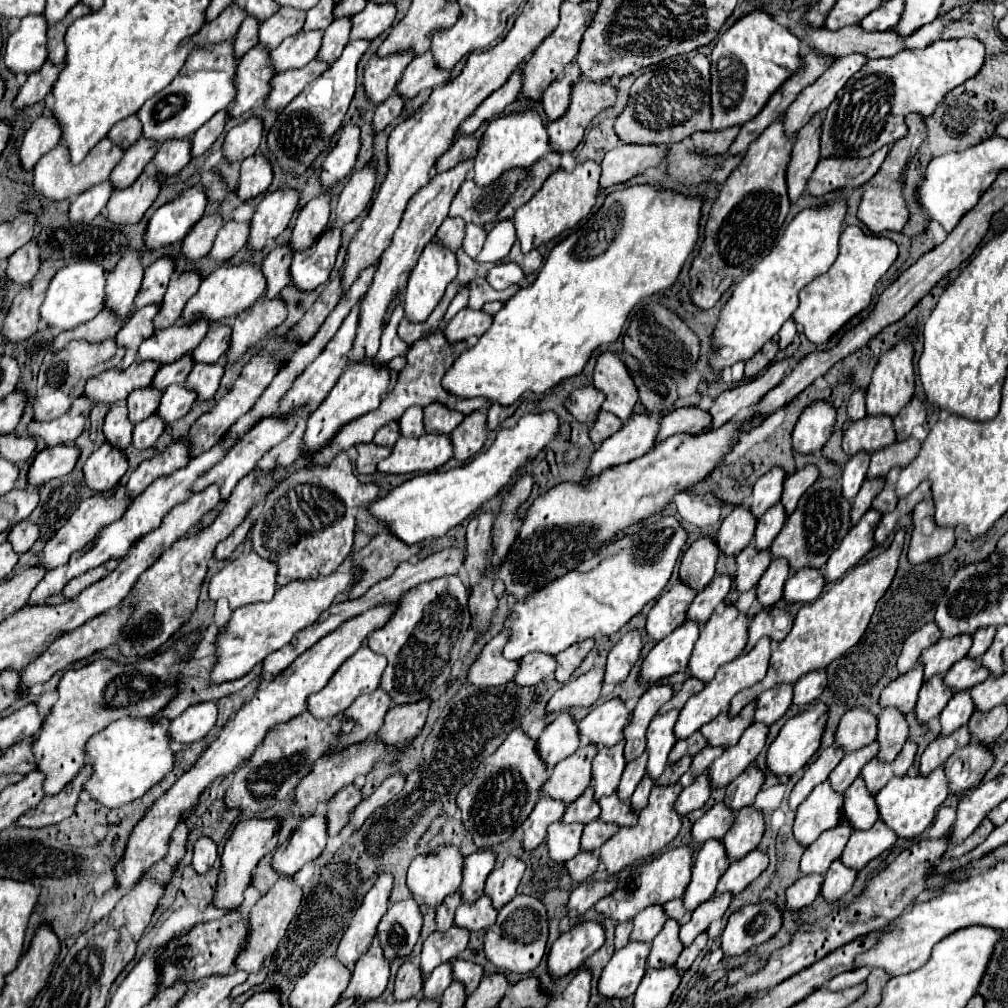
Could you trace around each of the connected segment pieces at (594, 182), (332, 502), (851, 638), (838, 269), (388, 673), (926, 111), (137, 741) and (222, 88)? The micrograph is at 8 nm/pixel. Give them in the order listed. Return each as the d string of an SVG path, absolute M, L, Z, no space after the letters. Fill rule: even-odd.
M594 160L578 164L572 172L556 170L554 174L550 174L550 178L538 190L538 194L534 194L534 198L524 206L520 206L514 214L516 234L522 244L522 252L530 252L542 242L556 238L560 232L576 226L584 216L588 216L600 190L598 180L600 180L600 164Z
M338 454L328 468L300 470L268 494L252 534L254 552L278 562L278 586L330 574L350 556L356 512L376 498L378 486L360 482L346 454Z
M898 530L890 548L872 558L866 564L854 566L850 572L846 572L826 594L816 598L812 604L804 604L800 612L794 618L794 626L790 634L774 646L772 656L770 656L770 668L766 678L748 690L742 690L738 696L732 698L728 716L736 716L748 702L754 702L762 692L778 686L778 684L796 684L802 676L824 670L834 658L840 658L846 654L848 646L856 646L860 640L860 632L866 632L866 626L872 618L878 600L882 594L888 590L896 566L898 566L898 556L904 546L904 530Z
M846 226L840 238L840 254L830 270L814 278L800 292L800 306L792 314L794 322L802 326L806 338L814 344L826 342L836 330L840 330L852 316L862 312L874 296L876 282L886 274L886 270L898 258L898 246L884 236L874 236L862 232L860 226Z
M458 574L422 582L414 590L408 590L392 618L370 634L368 646L388 658L380 688L392 696L394 704L418 702L432 696L436 688L448 682L468 626L468 588Z
M958 38L958 40L938 40L928 48L914 48L904 50L902 54L896 54L892 58L874 58L868 60L856 74L846 82L846 86L836 94L834 102L828 106L824 124L822 124L822 156L852 156L852 158L864 158L872 152L880 150L886 144L896 142L902 138L908 130L906 126L906 114L916 112L924 118L930 116L942 98L960 86L962 82L974 78L982 66L984 66L986 48L976 38Z
M120 718L90 738L86 746L88 758L92 758L94 772L86 782L84 790L92 794L94 800L108 808L118 808L146 794L154 784L158 784L166 774L172 772L176 754L170 748L172 738L168 734L170 720L166 718Z
M222 42L216 46L208 46L204 50L192 50L190 58L186 60L178 76L164 90L146 100L146 104L138 110L136 116L142 122L142 136L154 142L190 138L216 112L226 110L228 104L234 100L236 94L232 86L234 74L236 74L236 60L232 52L232 42ZM168 94L176 94L176 104L174 98Z

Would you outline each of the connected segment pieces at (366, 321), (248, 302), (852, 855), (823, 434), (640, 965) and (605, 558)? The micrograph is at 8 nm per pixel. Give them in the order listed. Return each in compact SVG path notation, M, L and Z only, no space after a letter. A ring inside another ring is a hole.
M466 158L466 162L460 162L458 166L436 174L424 188L420 188L408 202L406 212L402 216L400 228L396 230L392 244L384 250L384 254L380 256L380 264L378 270L374 274L374 280L362 300L362 312L360 312L360 326L358 326L358 334L354 340L354 348L350 350L350 360L356 362L364 356L376 356L378 348L380 348L380 336L382 330L386 326L384 318L386 318L386 310L390 308L390 302L394 300L394 294L402 294L406 290L408 284L408 276L412 266L418 262L426 242L430 242L438 230L438 226L442 224L442 220L448 216L448 208L452 198L456 196L460 184L466 180L468 170L474 168L474 158Z
M240 264L240 266L220 266L210 276L206 276L198 288L198 292L188 300L184 312L182 312L182 324L194 324L200 318L208 318L210 322L220 322L230 316L240 314L242 310L248 310L254 306L254 302L264 294L266 280L260 272L260 268L252 264Z
M876 822L870 830L854 830L844 852L842 862L844 866L860 872L870 860L878 858L884 850L888 850L898 836L890 828L886 828L884 822Z
M816 402L810 404L798 424L794 426L792 440L794 440L794 450L800 454L814 454L824 448L828 438L832 436L836 420L836 410L830 402Z
M628 942L616 950L600 974L598 994L602 998L616 998L616 994L618 998L632 996L646 974L648 950L650 944L644 942Z
M674 516L630 526L628 532L624 530L614 542L602 546L602 550L570 574L550 582L528 600L514 602L518 620L510 624L510 640L504 646L504 656L508 660L520 660L528 652L558 654L596 634L610 636L618 632L630 618L640 614L644 604L662 594L686 542L688 532Z

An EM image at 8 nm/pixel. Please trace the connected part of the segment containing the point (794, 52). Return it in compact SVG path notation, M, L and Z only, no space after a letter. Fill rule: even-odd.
M754 10L740 20L736 20L716 42L710 60L712 60L712 130L728 128L734 124L746 124L752 120L762 106L768 102L770 94L790 76L798 70L800 60L798 56L802 54L798 38L788 30L788 26L778 24L766 10Z

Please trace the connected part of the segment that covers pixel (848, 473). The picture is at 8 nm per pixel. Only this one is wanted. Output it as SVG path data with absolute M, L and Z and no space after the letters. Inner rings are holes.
M860 452L846 462L844 474L842 474L842 496L846 500L852 500L858 494L864 478L866 478L868 462L870 462L870 456L866 452Z

